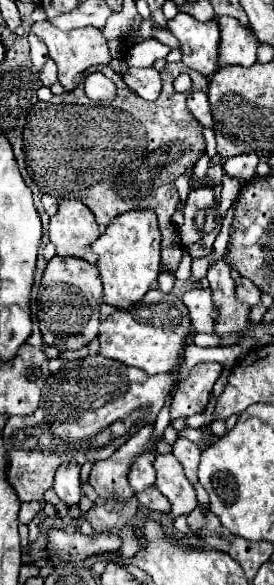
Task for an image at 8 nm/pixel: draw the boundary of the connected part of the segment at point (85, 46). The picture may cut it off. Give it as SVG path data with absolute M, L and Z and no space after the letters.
M35 22L31 26L31 30L43 38L43 42L47 44L49 50L49 58L57 64L59 70L59 84L65 88L65 92L71 92L79 86L81 76L85 74L87 68L97 66L97 64L109 64L111 56L109 56L109 48L107 48L107 40L101 36L101 32L93 26L87 28L77 28L77 30L69 30L63 32L59 28L55 28L51 22Z

